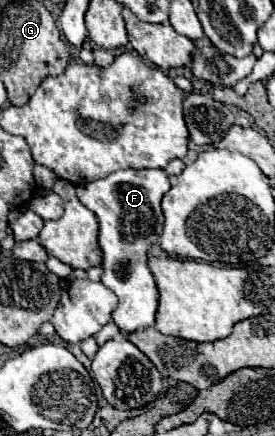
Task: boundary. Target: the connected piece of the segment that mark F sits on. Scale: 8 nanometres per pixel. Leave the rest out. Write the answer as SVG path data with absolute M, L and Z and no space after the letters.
M159 168L117 170L107 178L75 188L79 202L99 220L99 244L103 250L105 270L101 282L113 290L119 300L111 316L123 334L131 334L155 324L159 294L155 278L147 268L147 252L159 240L163 230L161 198L169 188L169 176Z

